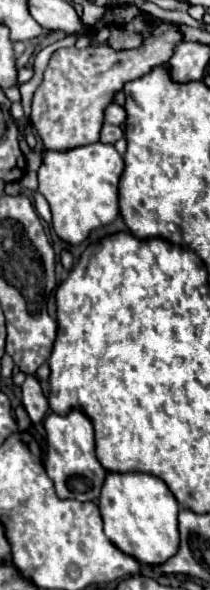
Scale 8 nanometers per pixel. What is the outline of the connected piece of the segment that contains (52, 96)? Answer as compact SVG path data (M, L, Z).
M161 20L137 48L111 50L111 46L99 44L83 50L75 46L55 50L31 104L31 124L39 132L43 144L49 150L69 150L97 142L103 126L103 110L111 104L113 96L125 82L141 78L153 66L167 62L179 42L183 42L179 24Z

